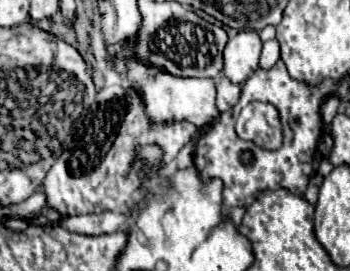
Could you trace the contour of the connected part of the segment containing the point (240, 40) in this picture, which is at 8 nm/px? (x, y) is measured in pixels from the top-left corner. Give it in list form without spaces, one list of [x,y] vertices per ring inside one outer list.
[[[241,30],[235,38],[227,42],[223,50],[223,56],[225,56],[223,74],[235,84],[245,82],[259,68],[261,48],[263,48],[263,42],[257,32]]]

